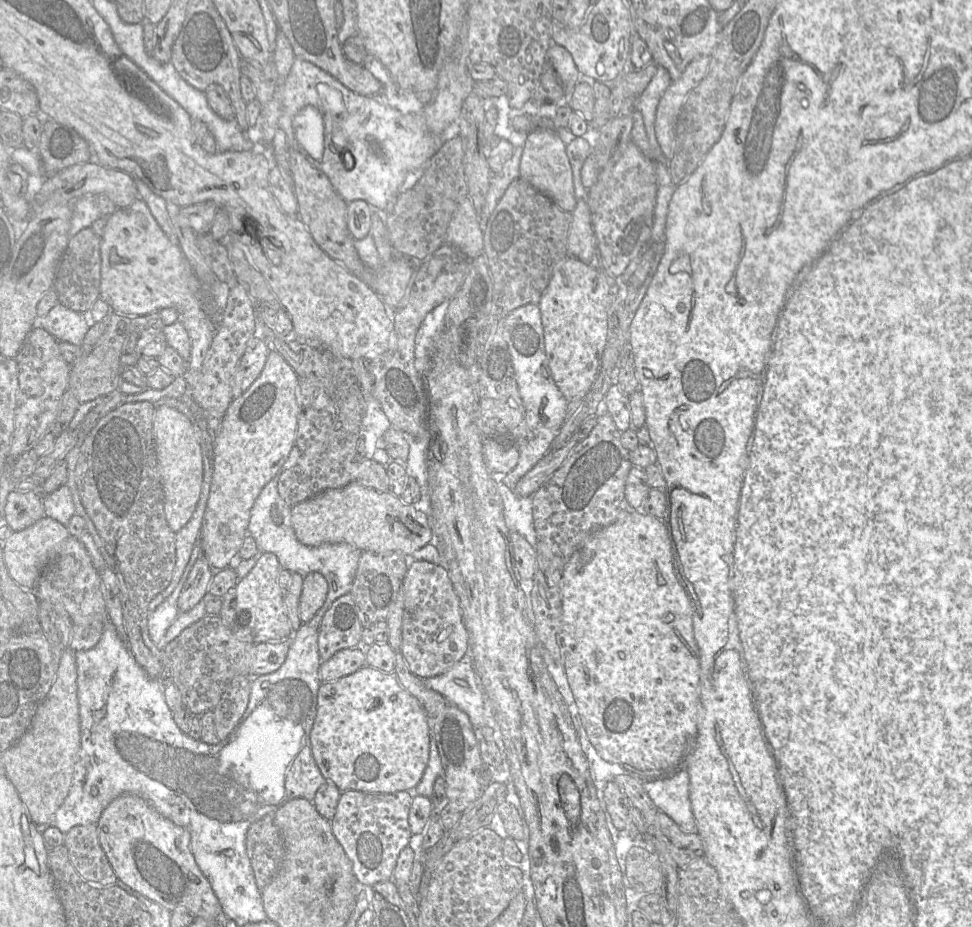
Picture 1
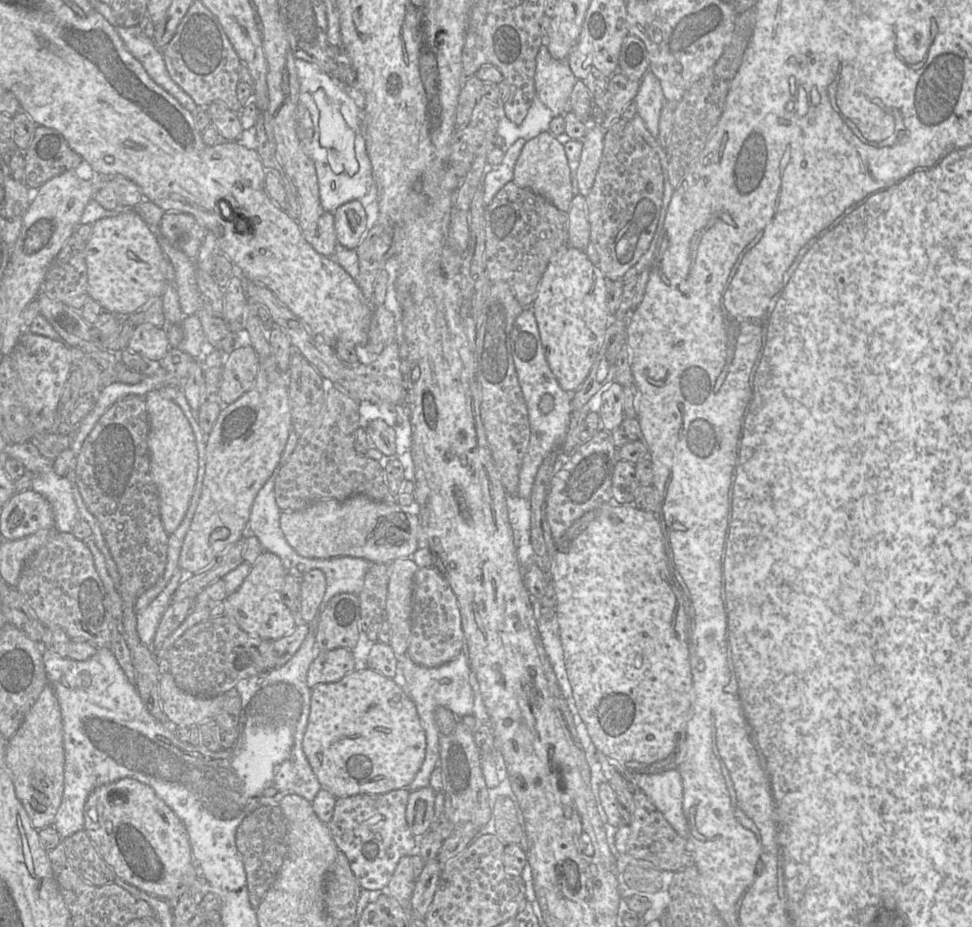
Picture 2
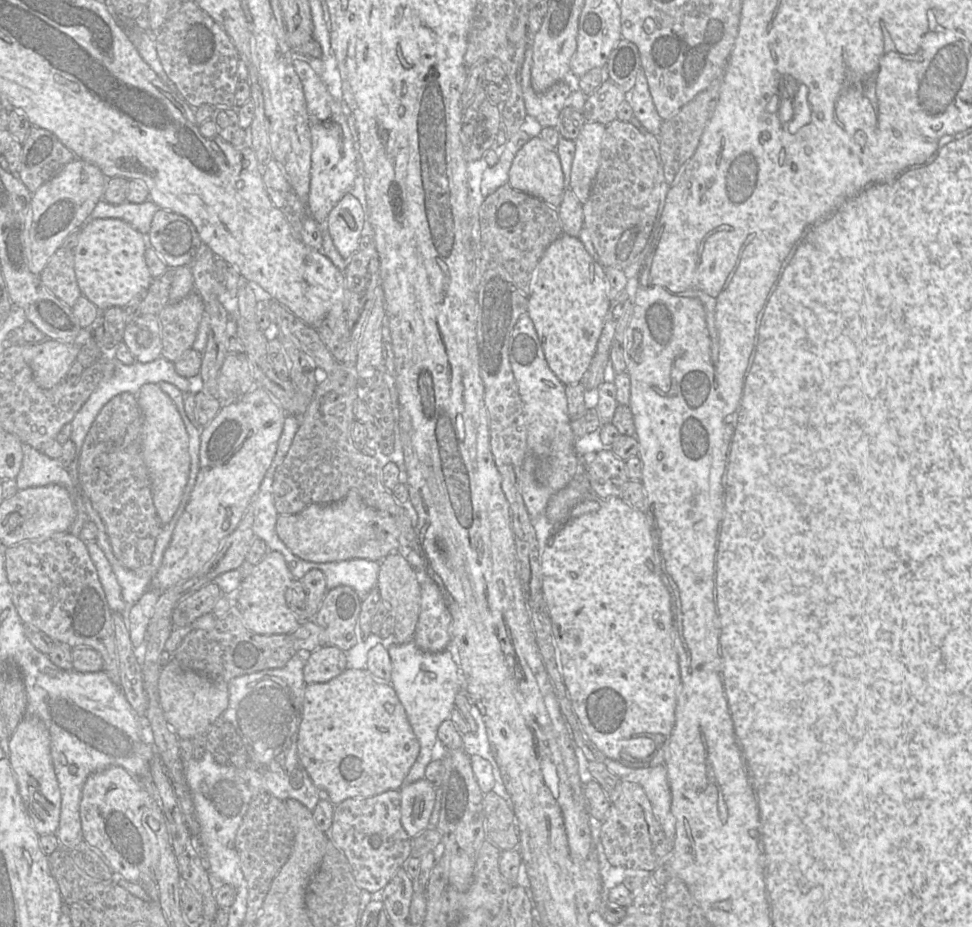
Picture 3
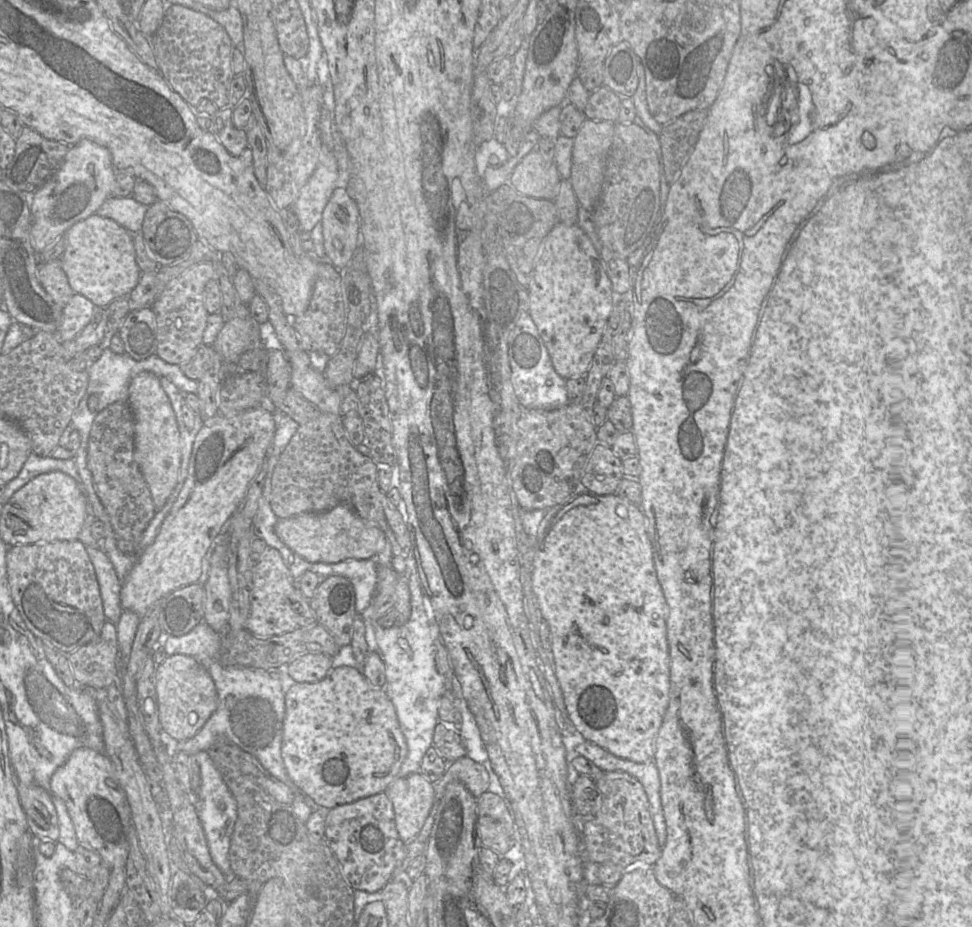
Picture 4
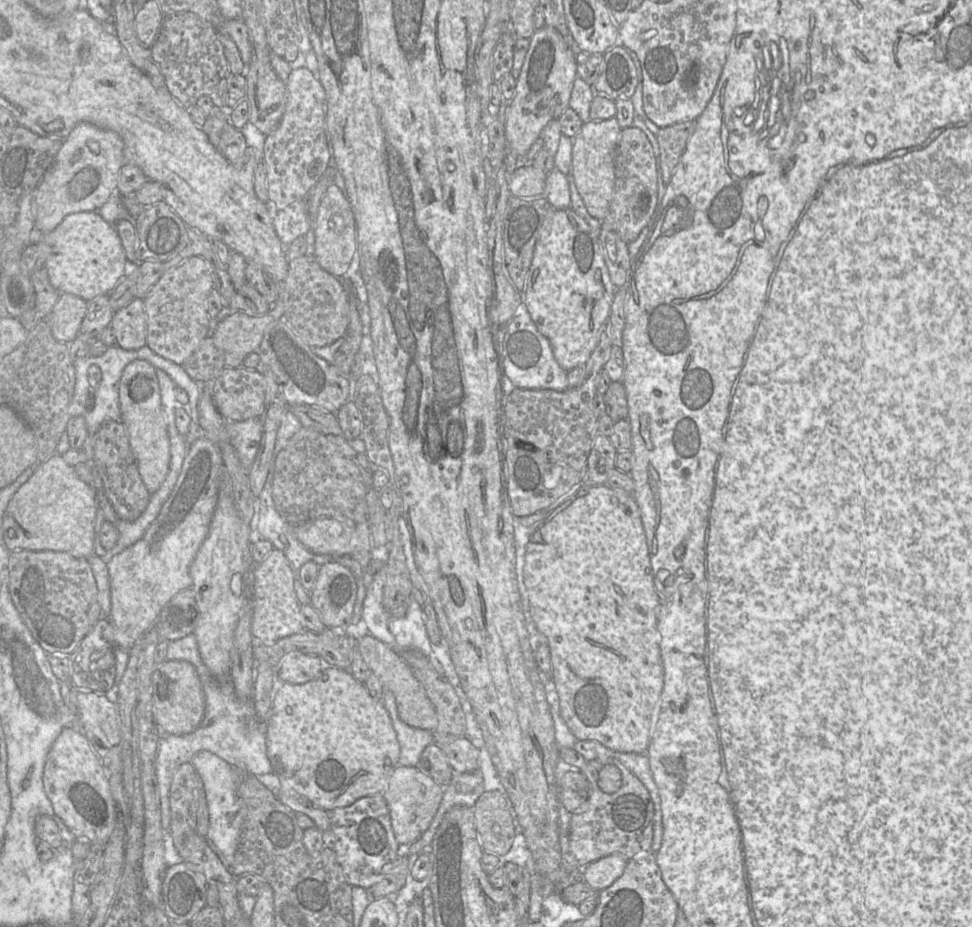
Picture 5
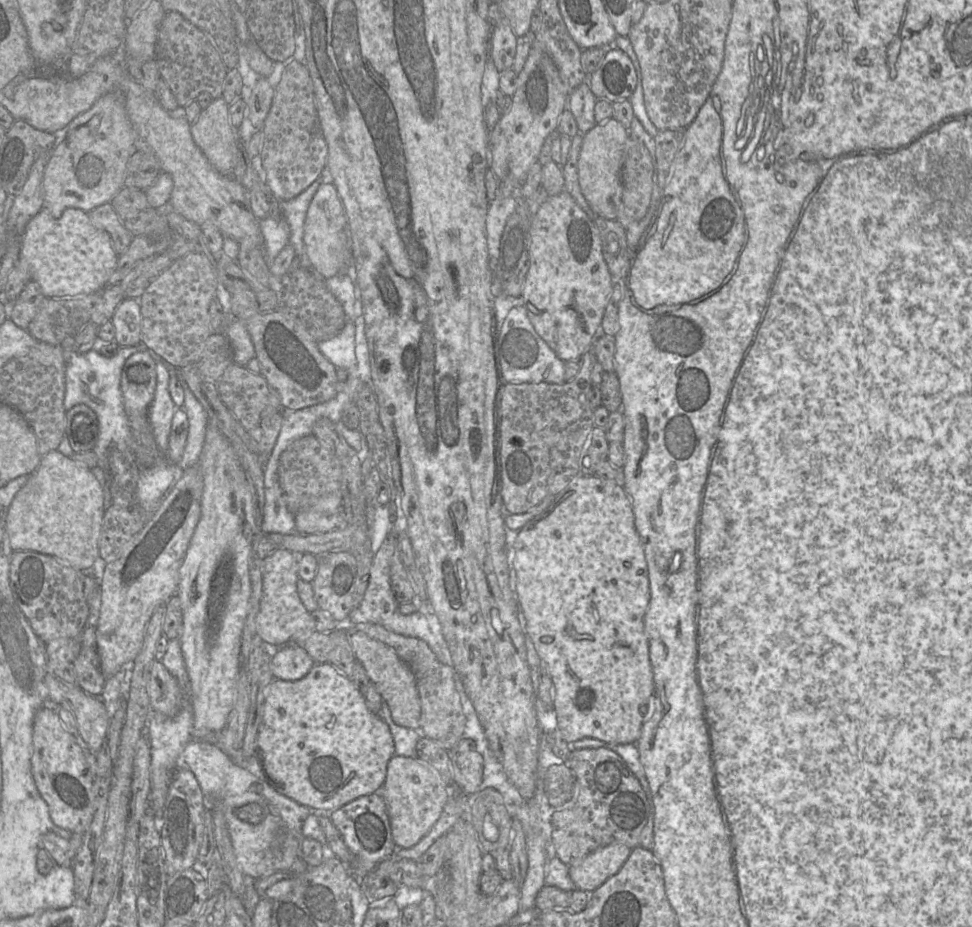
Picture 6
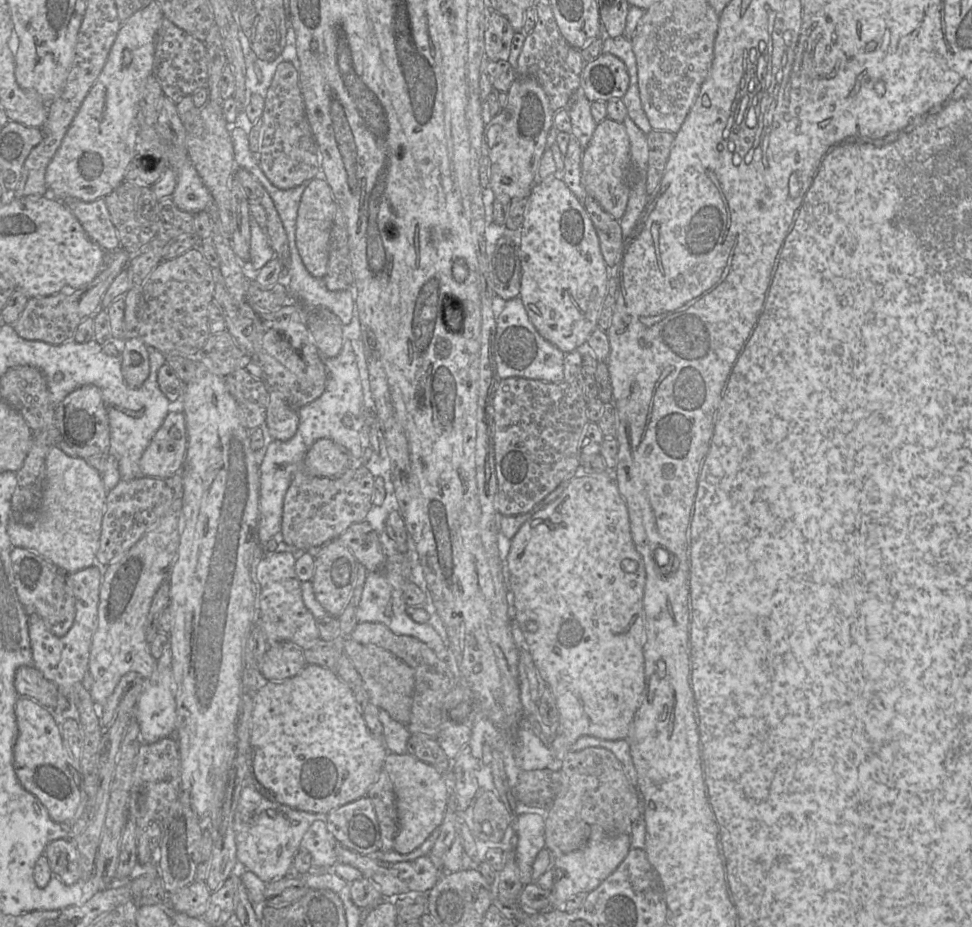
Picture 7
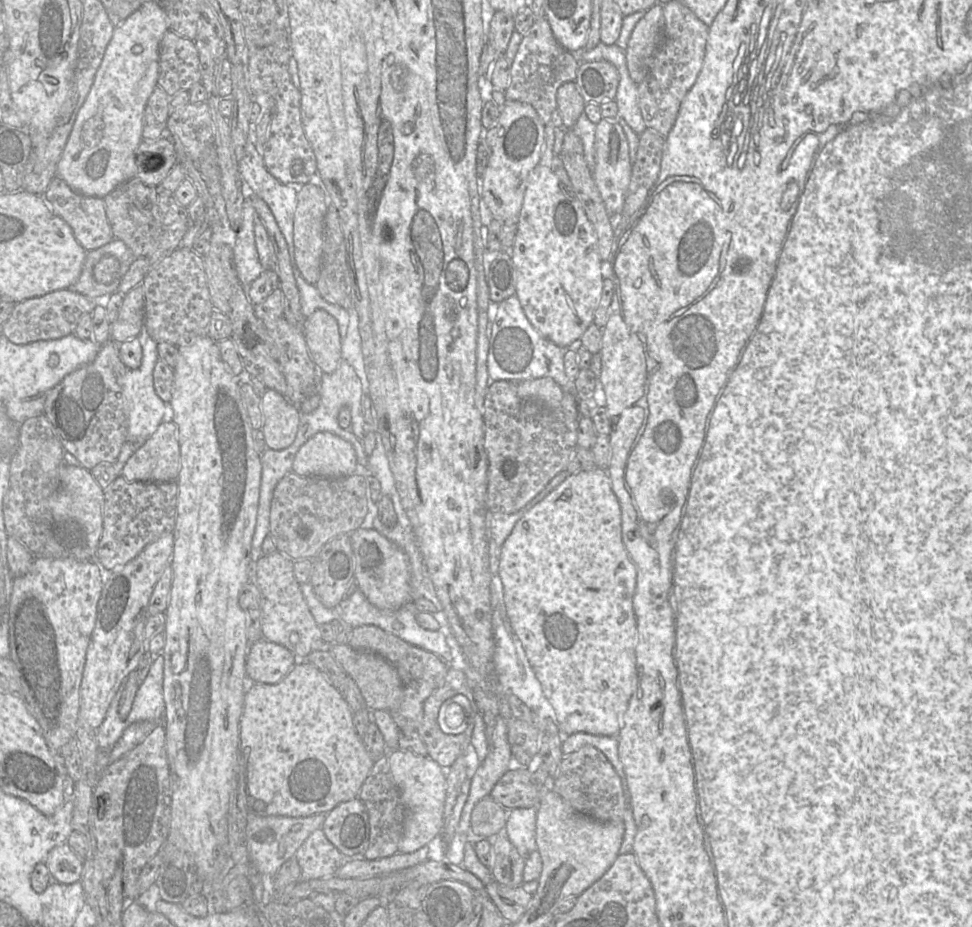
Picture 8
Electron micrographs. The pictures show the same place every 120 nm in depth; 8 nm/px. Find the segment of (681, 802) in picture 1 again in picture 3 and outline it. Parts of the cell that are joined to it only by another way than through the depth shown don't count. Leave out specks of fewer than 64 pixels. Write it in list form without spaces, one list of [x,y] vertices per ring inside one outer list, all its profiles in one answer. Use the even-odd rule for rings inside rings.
[[[605,758],[602,764],[621,780],[638,783],[643,788],[664,834],[674,841],[676,819],[672,812],[672,794],[665,765],[631,768],[609,758]]]

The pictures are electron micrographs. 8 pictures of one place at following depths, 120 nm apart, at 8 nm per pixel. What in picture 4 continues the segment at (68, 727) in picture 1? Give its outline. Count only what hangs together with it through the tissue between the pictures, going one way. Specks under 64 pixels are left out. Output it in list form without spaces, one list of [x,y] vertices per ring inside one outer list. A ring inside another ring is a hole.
[[[17,784],[17,791],[33,837],[36,840],[50,840],[57,843],[58,816],[47,791],[37,785],[24,784]]]

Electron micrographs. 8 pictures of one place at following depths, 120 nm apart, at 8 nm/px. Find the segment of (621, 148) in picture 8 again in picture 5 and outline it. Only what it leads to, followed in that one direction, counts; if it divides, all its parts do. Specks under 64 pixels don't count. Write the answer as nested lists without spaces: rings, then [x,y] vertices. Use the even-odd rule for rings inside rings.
[[[617,118],[591,120],[583,124],[574,138],[571,174],[589,214],[598,220],[606,218],[615,186],[615,150],[622,128]]]

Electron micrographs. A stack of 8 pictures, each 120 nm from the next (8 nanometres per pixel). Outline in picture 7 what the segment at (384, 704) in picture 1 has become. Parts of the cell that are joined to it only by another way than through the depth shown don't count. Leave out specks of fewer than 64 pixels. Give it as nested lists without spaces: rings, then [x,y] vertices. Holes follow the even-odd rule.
[[[307,664],[297,675],[283,681],[266,681],[255,693],[250,734],[250,752],[247,760],[247,777],[245,785],[253,785],[256,791],[270,801],[278,802],[292,808],[312,812],[328,813],[346,803],[367,794],[370,786],[377,779],[384,767],[388,750],[382,736],[374,736],[368,730],[363,715],[358,711],[352,690],[335,674],[335,671]]]

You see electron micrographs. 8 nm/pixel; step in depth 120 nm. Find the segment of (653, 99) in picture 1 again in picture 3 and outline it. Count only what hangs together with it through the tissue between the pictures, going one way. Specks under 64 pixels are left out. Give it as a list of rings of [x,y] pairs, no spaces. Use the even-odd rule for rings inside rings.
[[[643,69],[639,71],[635,86],[630,93],[626,94],[626,99],[633,109],[634,117],[659,139],[663,120],[654,105]]]

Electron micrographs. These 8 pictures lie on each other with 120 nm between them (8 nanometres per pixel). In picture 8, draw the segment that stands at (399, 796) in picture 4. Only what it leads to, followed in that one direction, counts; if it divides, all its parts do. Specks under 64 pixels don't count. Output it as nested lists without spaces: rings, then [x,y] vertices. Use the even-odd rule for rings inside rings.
[[[397,748],[387,751],[391,774],[404,805],[404,828],[398,850],[401,853],[410,853],[432,841],[444,827],[448,768],[442,768],[428,756],[420,756],[408,750]]]

